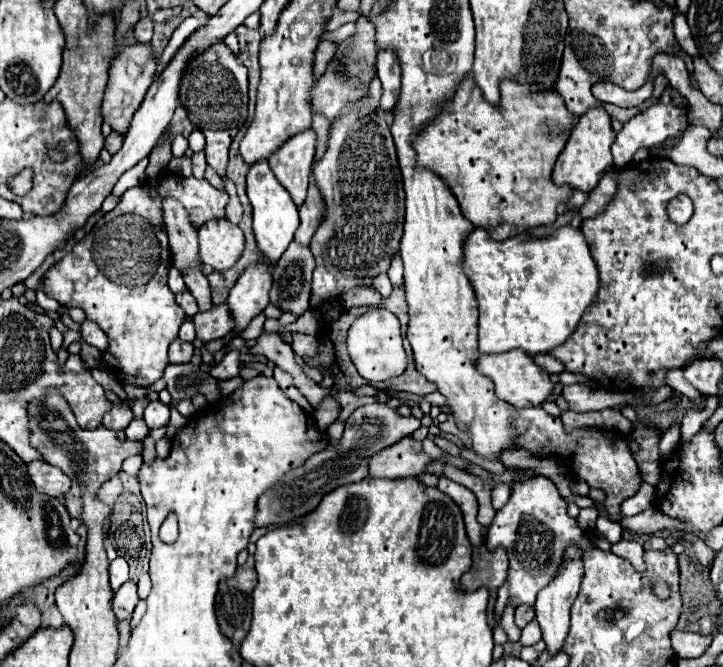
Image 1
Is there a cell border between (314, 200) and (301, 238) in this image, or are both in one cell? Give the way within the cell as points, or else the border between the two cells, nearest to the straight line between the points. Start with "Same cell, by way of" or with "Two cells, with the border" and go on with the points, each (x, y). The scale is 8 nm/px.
Same cell, by way of (306, 218)

